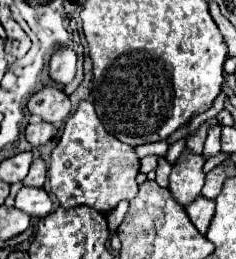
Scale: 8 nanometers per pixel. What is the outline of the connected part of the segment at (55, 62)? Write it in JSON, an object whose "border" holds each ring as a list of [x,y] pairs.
{"border":[[[60,48],[50,58],[50,78],[68,84],[76,74],[76,52],[70,48]]]}

